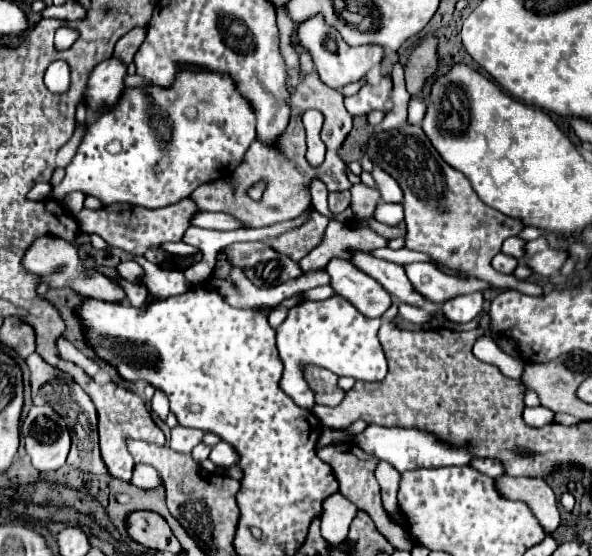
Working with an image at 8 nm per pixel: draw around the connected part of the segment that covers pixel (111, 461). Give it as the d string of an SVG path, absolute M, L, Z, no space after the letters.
M72 363L72 379L90 395L92 403L96 405L96 411L98 411L98 433L100 433L100 451L102 451L102 459L104 459L108 471L114 473L114 477L118 477L122 481L130 481L132 469L134 469L134 461L130 459L130 453L126 449L124 435L128 435L132 439L148 441L148 443L166 443L164 433L156 427L156 423L150 417L150 411L146 409L146 401L142 397L138 397L136 393L132 393L132 391L128 391L124 387L118 387L114 383L108 383L106 387L96 385L74 363Z

